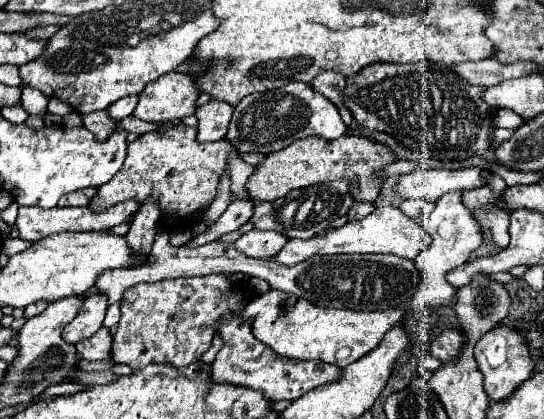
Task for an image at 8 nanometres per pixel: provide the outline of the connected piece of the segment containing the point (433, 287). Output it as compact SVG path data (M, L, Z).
M445 194L443 198L439 198L439 202L435 204L435 210L429 218L429 224L425 226L433 238L433 244L429 250L425 250L419 258L417 258L417 268L421 270L421 274L425 276L419 292L413 298L413 314L415 318L425 316L427 312L437 310L439 306L445 306L451 302L455 290L451 288L451 284L445 280L445 276L465 264L471 254L481 246L483 242L483 232L481 232L481 224L473 218L471 210L463 204L461 194Z

